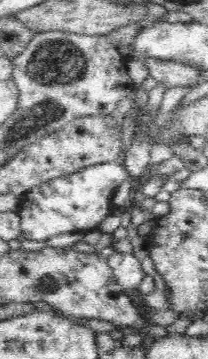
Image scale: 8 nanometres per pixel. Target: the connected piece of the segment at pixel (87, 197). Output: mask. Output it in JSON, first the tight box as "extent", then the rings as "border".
{"extent":[17,160,131,242],"border":[[[105,160],[89,164],[81,168],[78,172],[53,178],[25,192],[19,197],[17,210],[21,218],[22,238],[36,240],[36,242],[46,242],[50,238],[54,238],[54,236],[60,236],[60,234],[82,233],[99,228],[100,224],[117,208],[112,203],[112,200],[114,200],[114,191],[124,180],[129,180],[128,178],[131,178],[131,175],[126,168],[122,168],[120,163],[116,160]]]}

